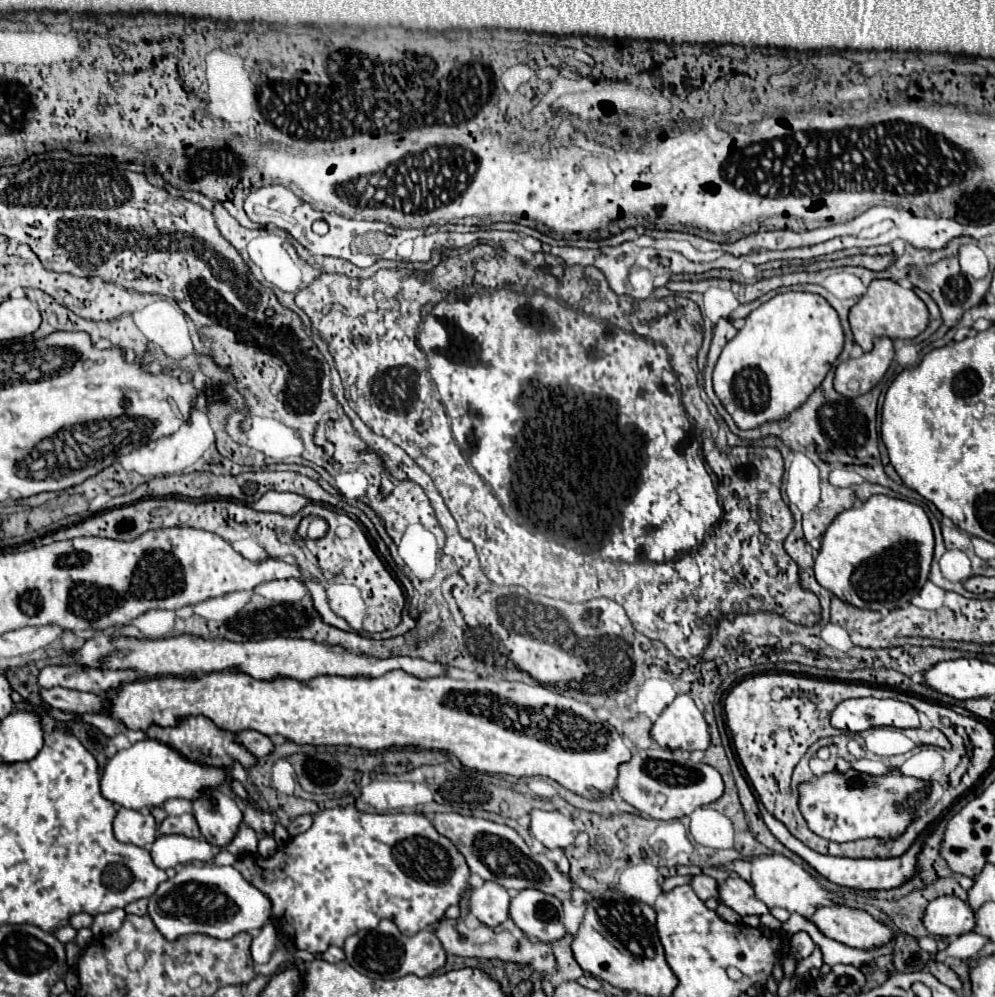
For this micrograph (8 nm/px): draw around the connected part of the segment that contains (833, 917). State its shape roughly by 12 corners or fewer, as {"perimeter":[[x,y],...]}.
{"perimeter":[[823,906],[807,918],[853,948],[881,946],[891,930],[851,906]]}

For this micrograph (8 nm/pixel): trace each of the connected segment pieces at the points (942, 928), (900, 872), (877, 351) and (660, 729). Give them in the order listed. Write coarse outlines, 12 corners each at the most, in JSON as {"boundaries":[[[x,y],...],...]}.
{"boundaries":[[[939,896],[925,908],[929,934],[975,932],[977,918],[961,898]],[[761,814],[773,836],[833,884],[901,886],[915,872],[917,840],[897,858],[825,856]],[[877,338],[861,358],[835,370],[835,390],[867,394],[893,360],[893,342]],[[679,694],[651,738],[671,750],[707,750],[701,710]]]}

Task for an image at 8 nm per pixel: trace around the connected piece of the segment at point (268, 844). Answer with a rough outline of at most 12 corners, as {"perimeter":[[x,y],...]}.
{"perimeter":[[273,836],[259,838],[259,854],[269,858],[277,850]]}

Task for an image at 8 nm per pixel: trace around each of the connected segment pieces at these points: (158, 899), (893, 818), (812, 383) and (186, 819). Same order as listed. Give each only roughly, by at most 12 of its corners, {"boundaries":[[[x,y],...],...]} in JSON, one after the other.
{"boundaries":[[[189,864],[147,914],[169,942],[227,940],[271,902],[233,866]],[[831,772],[799,786],[809,828],[827,840],[889,840],[927,782]],[[781,292],[725,344],[741,430],[803,406],[843,350],[823,296]],[[193,814],[165,818],[159,834],[201,836]]]}

